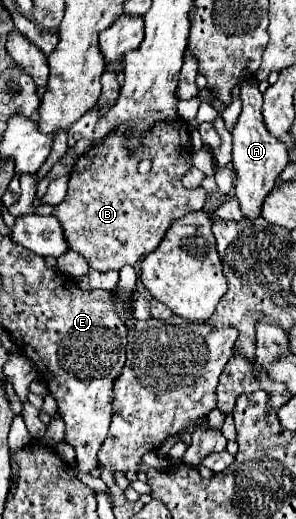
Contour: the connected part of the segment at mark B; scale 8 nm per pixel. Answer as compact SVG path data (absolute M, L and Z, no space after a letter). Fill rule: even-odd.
M175 120L171 124L163 122L157 124L145 138L141 148L135 150L133 156L127 154L123 148L123 134L119 136L119 130L105 138L103 144L93 146L87 154L83 154L69 180L69 192L63 204L55 206L55 216L59 218L63 232L67 236L67 244L71 250L79 252L87 258L89 266L107 272L107 270L121 270L123 266L131 264L135 266L139 260L143 260L149 252L153 252L159 242L163 240L167 228L173 220L193 212L201 210L205 206L205 190L187 190L181 184L181 176L191 168L189 156L191 156L191 142L189 142L189 126L183 120ZM141 160L151 160L151 170L147 174L139 174L137 166Z

